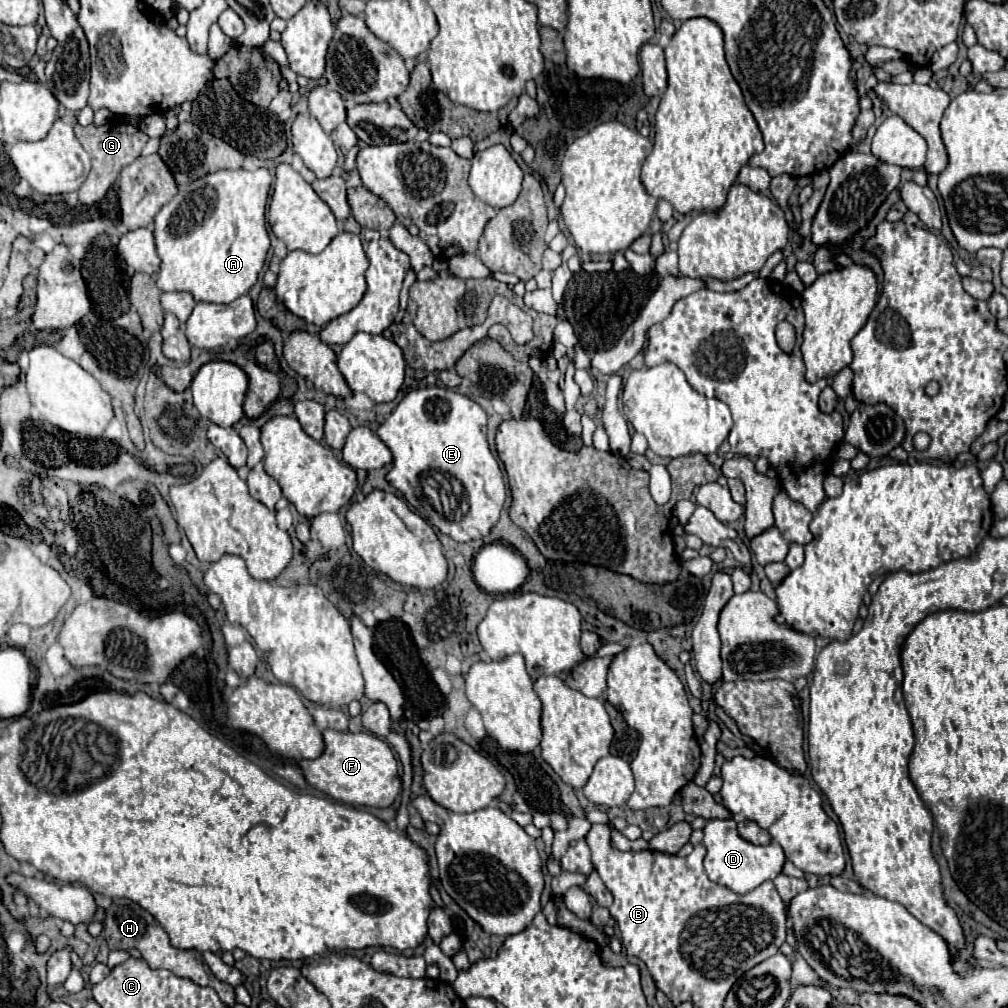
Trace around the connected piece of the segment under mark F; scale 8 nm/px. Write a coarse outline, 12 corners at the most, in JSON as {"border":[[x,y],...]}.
{"border":[[323,731],[297,765],[335,801],[389,807],[401,787],[391,747],[371,733]]}

